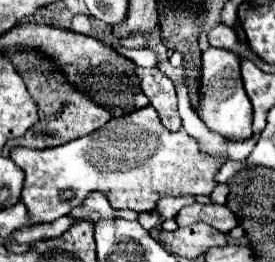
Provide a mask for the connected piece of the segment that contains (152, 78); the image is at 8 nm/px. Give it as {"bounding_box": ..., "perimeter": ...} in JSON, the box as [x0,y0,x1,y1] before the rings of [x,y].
{"bounding_box":[137,67,181,131],"perimeter":[[[137,67],[137,77],[141,81],[143,93],[149,97],[151,105],[157,109],[161,123],[169,131],[179,131],[181,129],[181,117],[177,111],[177,93],[173,83],[157,69],[145,69]]]}

